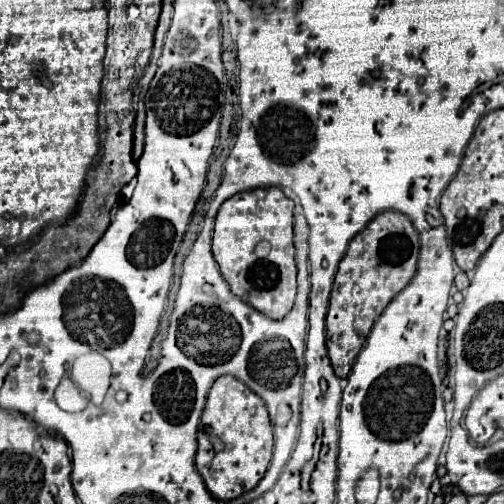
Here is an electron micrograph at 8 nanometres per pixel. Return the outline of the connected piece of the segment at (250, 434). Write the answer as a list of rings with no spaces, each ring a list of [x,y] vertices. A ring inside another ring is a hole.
[[[218,377],[208,391],[206,409],[202,413],[202,421],[198,427],[198,453],[196,453],[196,471],[204,479],[206,489],[222,501],[230,501],[240,497],[242,493],[254,489],[262,479],[268,463],[272,459],[272,425],[268,419],[268,409],[264,401],[252,393],[242,381],[236,377]]]

